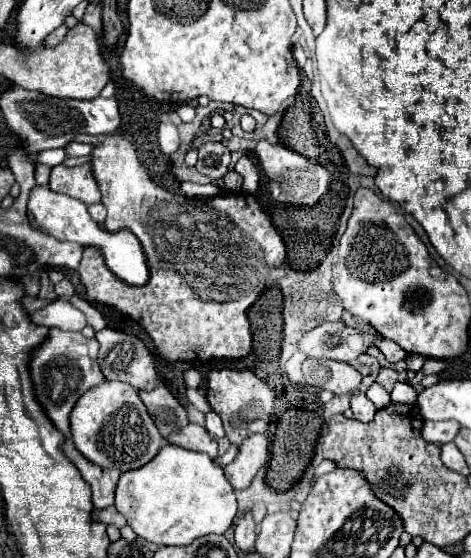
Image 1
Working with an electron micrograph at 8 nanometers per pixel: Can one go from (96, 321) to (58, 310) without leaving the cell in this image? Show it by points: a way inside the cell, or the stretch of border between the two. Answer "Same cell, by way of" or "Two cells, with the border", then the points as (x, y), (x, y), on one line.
Two cells, with the border (69, 299), (70, 302), (76, 308), (79, 308), (85, 314), (86, 322), (88, 323), (88, 325)

